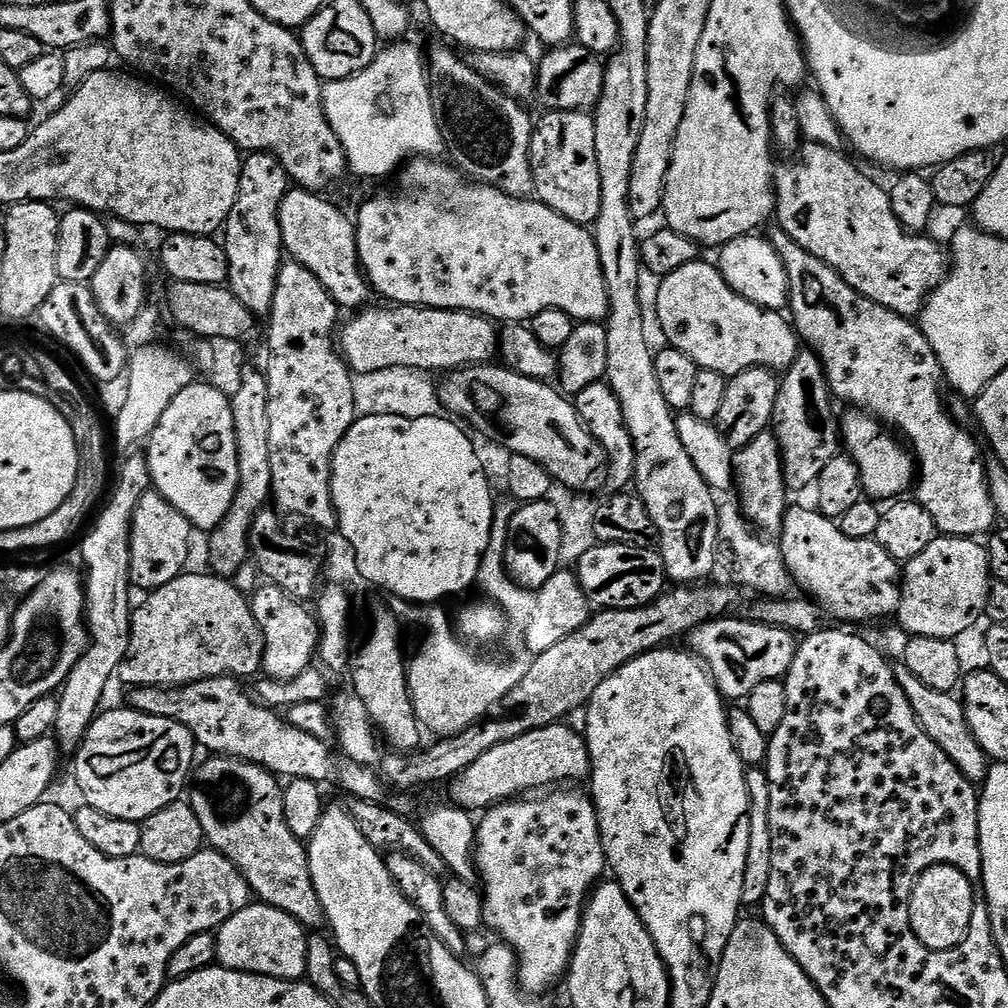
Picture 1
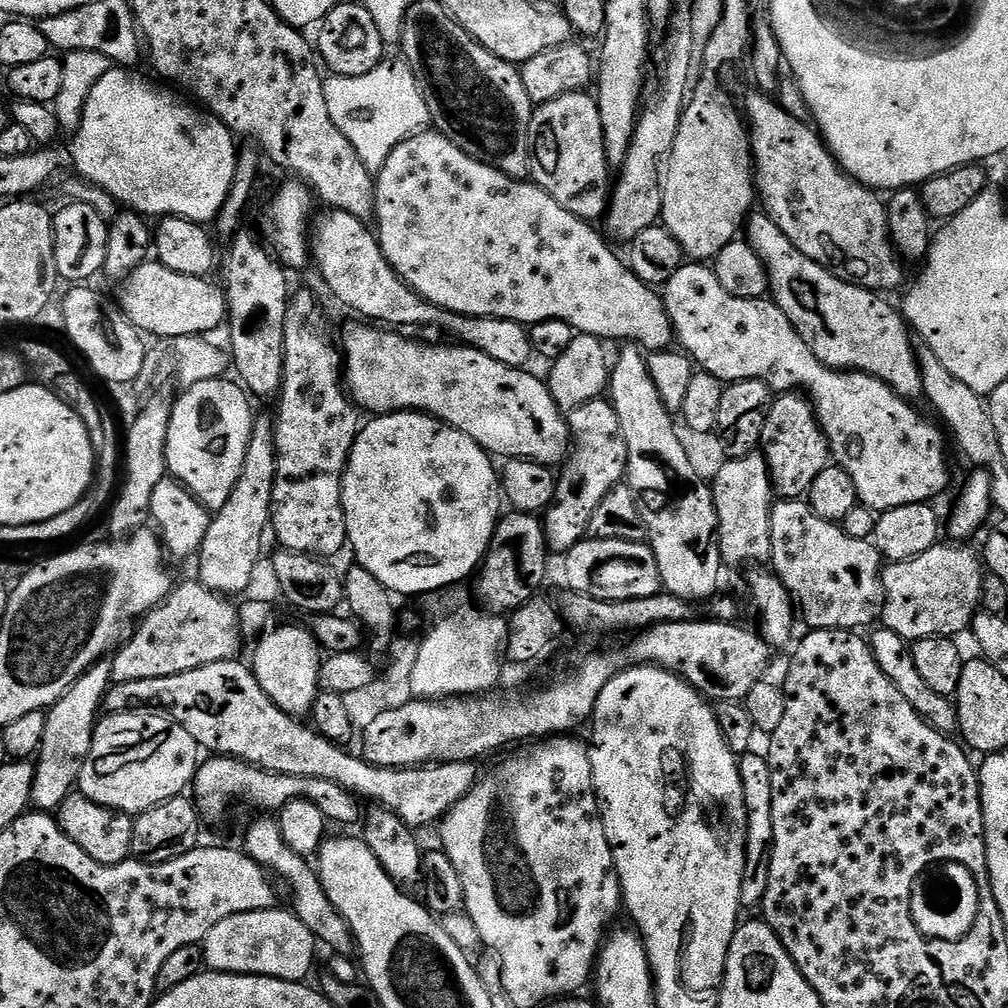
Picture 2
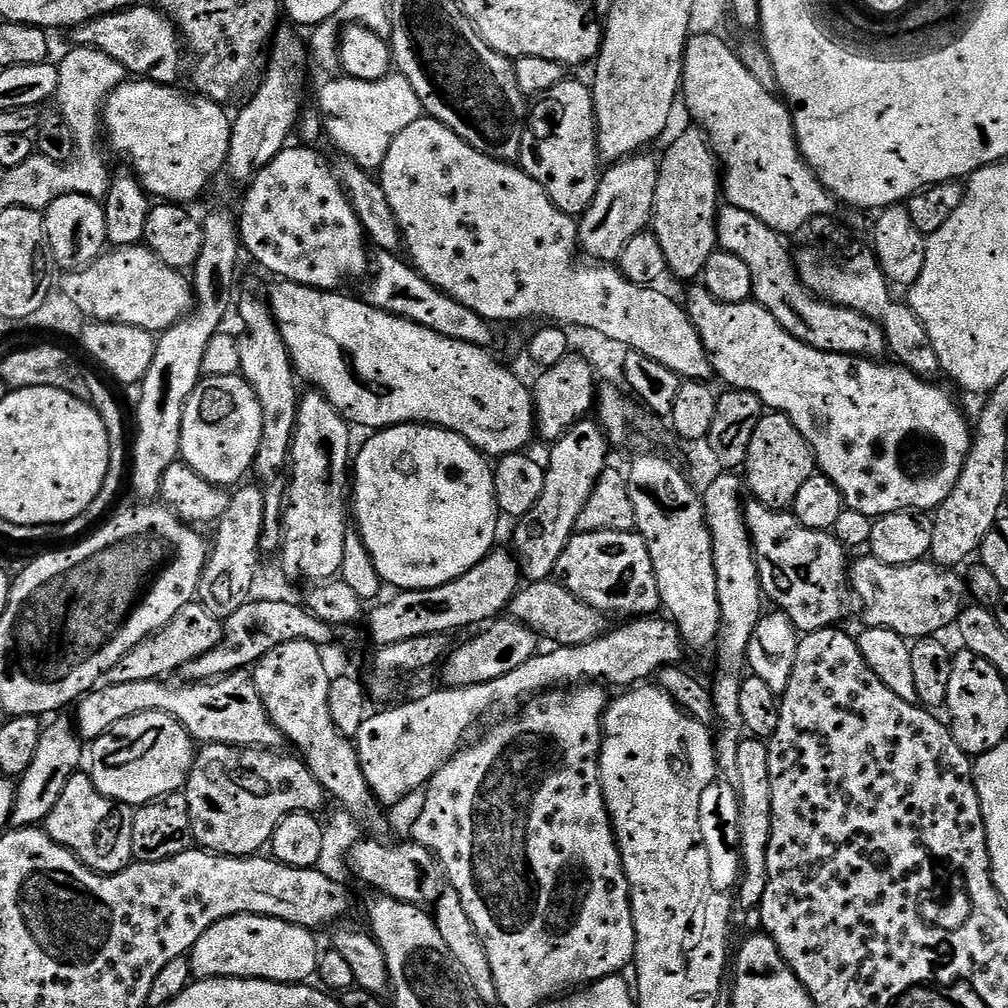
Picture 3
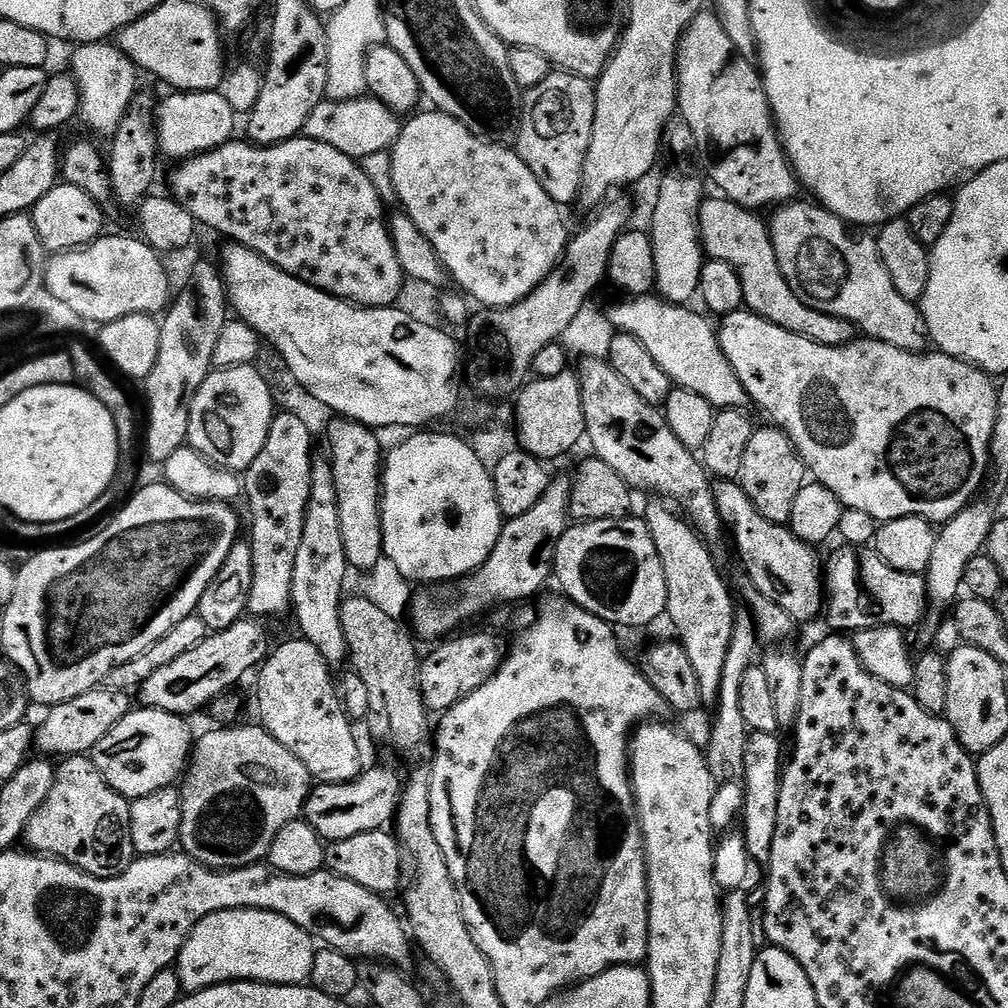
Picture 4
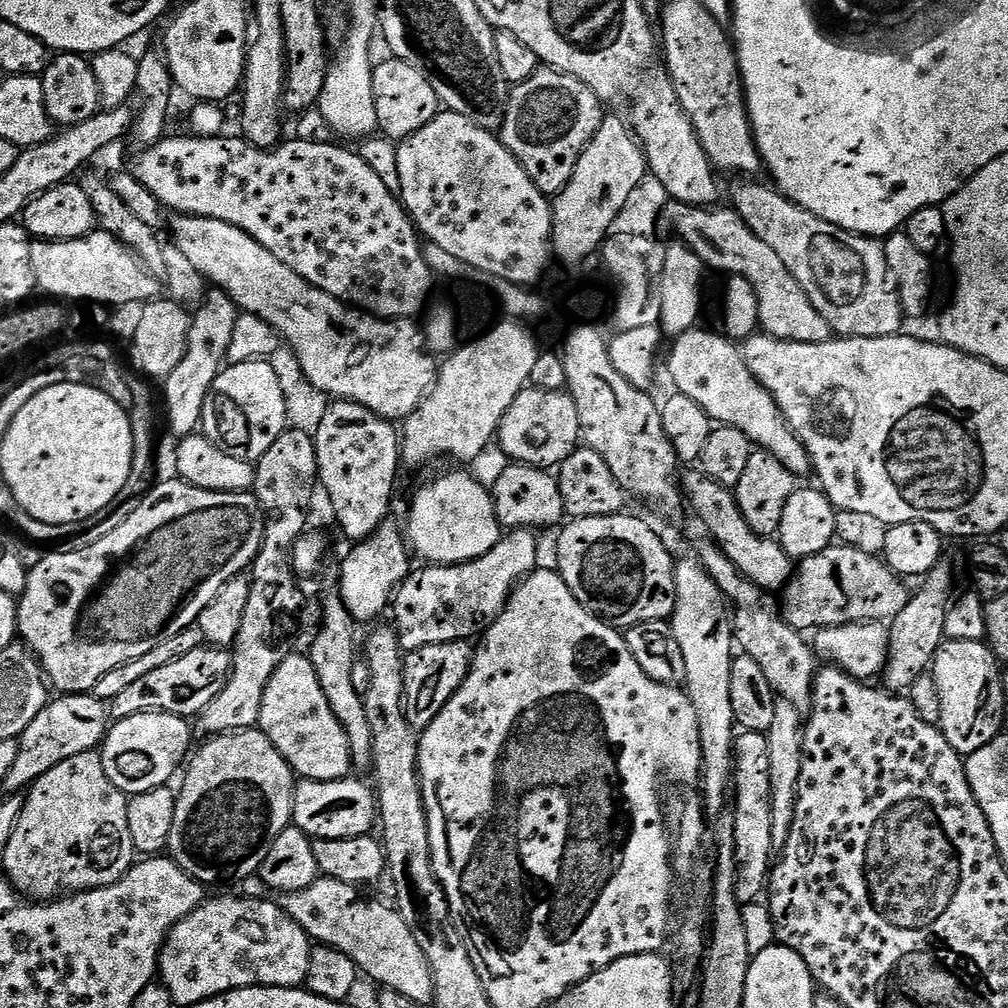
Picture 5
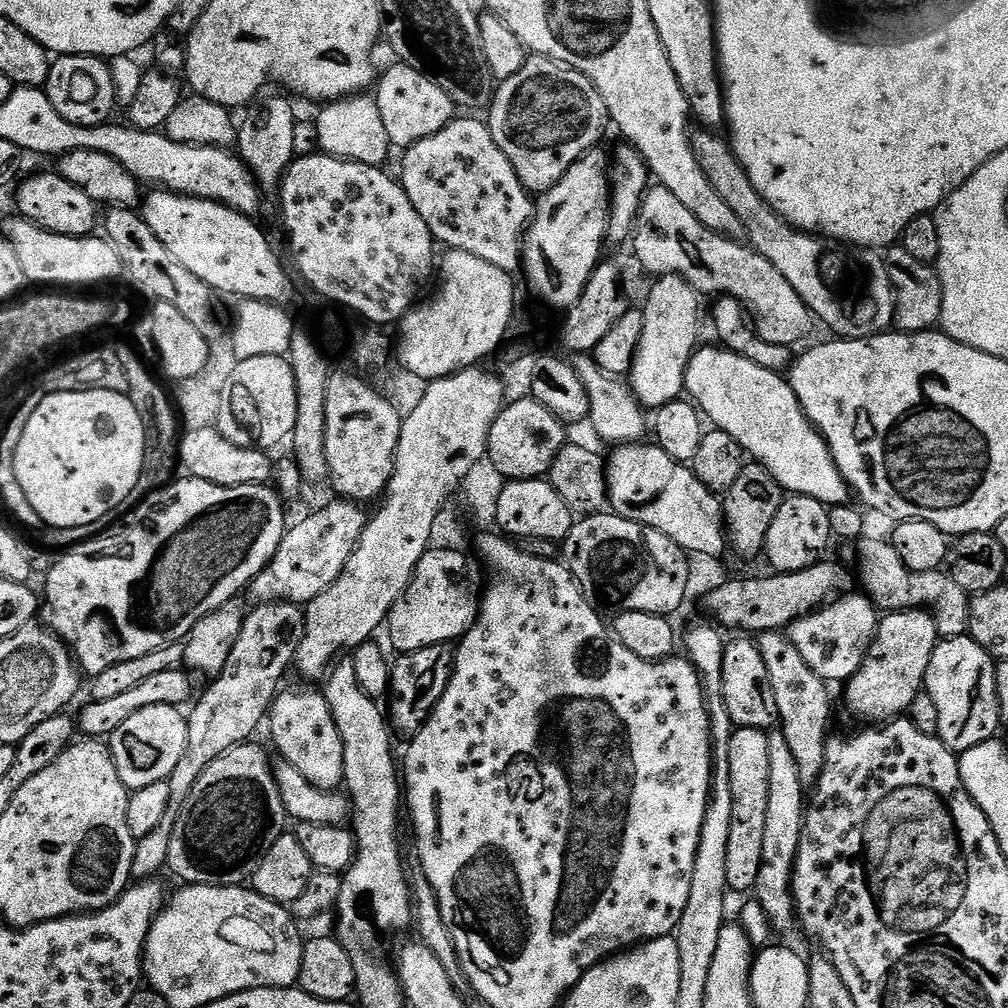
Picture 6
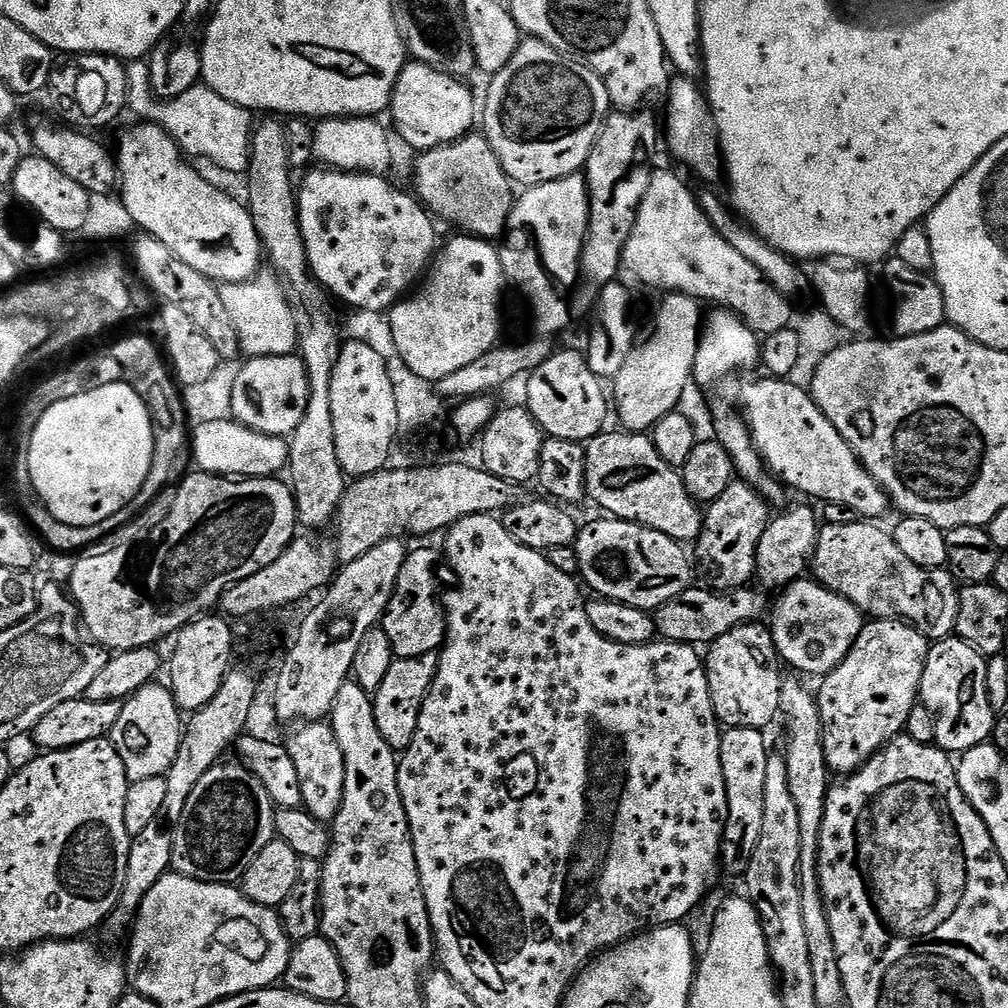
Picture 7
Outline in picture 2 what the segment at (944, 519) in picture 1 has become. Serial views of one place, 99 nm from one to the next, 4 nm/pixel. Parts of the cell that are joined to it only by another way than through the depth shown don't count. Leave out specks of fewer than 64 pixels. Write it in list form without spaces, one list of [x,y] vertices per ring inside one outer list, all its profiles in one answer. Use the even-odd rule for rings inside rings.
[[[763,210],[749,215],[742,236],[767,269],[772,303],[780,307],[786,318],[790,318],[802,342],[810,346],[827,368],[864,372],[888,384],[909,402],[923,397],[924,383],[920,377],[920,364],[916,361],[914,340],[897,305],[895,308],[887,304],[881,293],[852,284],[837,276],[831,268],[824,268],[806,258],[806,254],[802,254],[802,250],[798,250],[782,230],[778,230],[776,223]]]

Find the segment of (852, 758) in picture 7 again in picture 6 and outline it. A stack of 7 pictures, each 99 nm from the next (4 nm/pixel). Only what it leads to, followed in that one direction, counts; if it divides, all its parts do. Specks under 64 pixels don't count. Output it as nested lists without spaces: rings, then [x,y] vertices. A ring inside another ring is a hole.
[[[908,608],[905,612],[887,613],[876,625],[876,637],[872,639],[870,650],[866,654],[864,664],[847,681],[844,696],[848,699],[848,708],[864,722],[891,722],[903,717],[914,702],[914,698],[924,687],[926,670],[930,666],[930,658],[938,643],[936,618],[931,611],[922,608]]]

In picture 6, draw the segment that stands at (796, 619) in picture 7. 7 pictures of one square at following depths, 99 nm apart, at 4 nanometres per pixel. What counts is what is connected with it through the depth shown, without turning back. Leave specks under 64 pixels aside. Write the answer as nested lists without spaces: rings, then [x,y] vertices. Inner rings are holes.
[[[841,595],[817,608],[808,616],[798,618],[789,624],[786,635],[802,659],[810,665],[810,670],[818,674],[825,682],[841,680],[847,682],[864,664],[866,654],[872,645],[872,639],[876,637],[876,625],[878,623],[878,609],[867,595],[860,596]]]

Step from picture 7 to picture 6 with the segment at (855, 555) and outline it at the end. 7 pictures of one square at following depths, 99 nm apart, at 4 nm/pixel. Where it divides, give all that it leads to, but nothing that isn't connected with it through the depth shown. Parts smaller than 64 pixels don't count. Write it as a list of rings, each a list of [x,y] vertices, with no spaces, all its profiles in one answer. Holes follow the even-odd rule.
[[[864,538],[855,545],[856,564],[860,567],[860,584],[869,600],[877,609],[885,613],[905,612],[908,608],[931,609],[934,607],[936,618],[936,631],[941,637],[962,636],[968,631],[970,606],[972,605],[970,593],[962,590],[958,582],[947,571],[915,572],[898,558],[898,550],[887,539],[868,540]]]

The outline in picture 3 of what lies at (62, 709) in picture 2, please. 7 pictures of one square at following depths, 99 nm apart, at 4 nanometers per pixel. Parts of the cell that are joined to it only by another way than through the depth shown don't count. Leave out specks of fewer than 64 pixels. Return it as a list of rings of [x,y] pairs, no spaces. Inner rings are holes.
[[[71,719],[68,720],[56,720],[52,725],[47,725],[42,738],[38,738],[38,751],[34,754],[34,762],[30,762],[30,770],[26,770],[16,784],[12,828],[43,825],[48,819],[50,810],[58,806],[58,798],[62,798],[62,790],[66,790],[66,782],[70,782],[75,772],[81,771],[83,764],[80,763],[83,760],[85,763],[86,748],[77,725]]]

